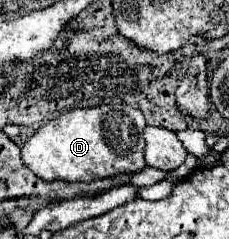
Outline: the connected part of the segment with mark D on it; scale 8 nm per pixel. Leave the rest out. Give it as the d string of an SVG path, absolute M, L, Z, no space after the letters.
M96 106L62 112L38 128L22 146L24 164L44 182L94 182L140 172L144 162L144 114L130 106Z

